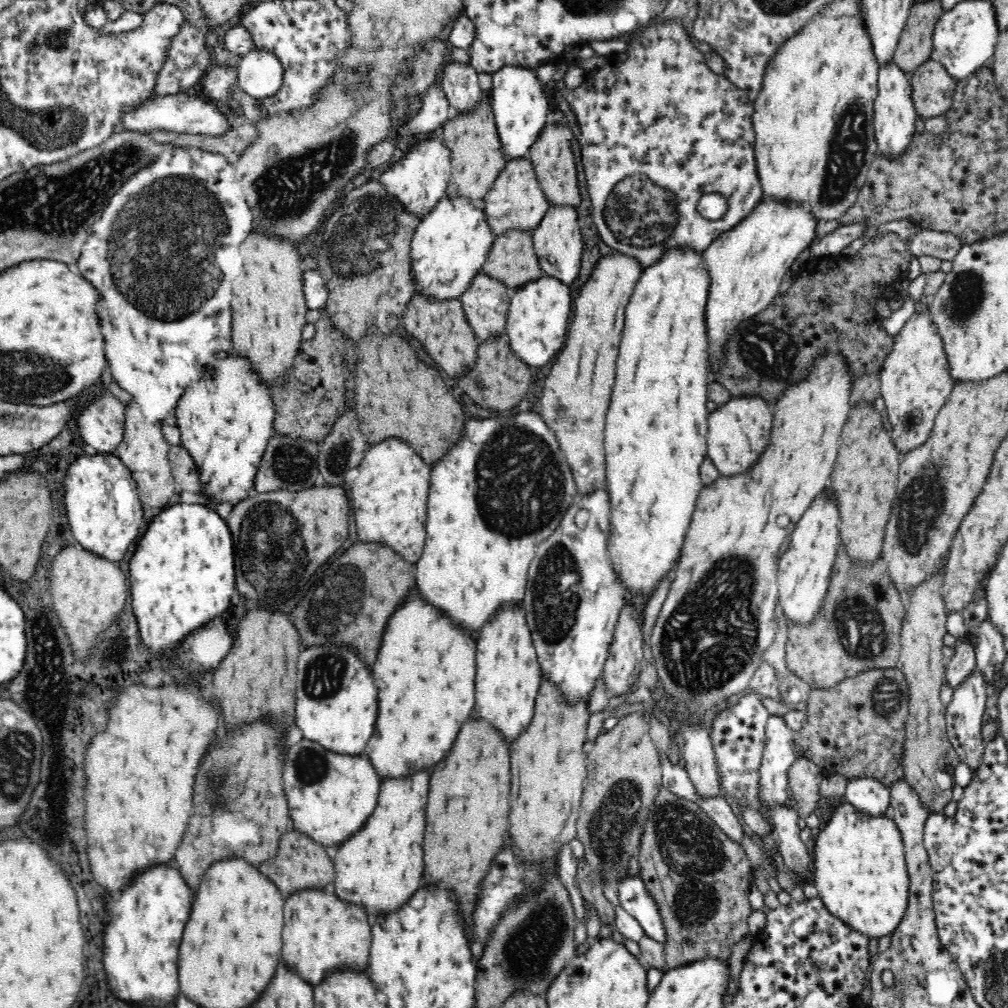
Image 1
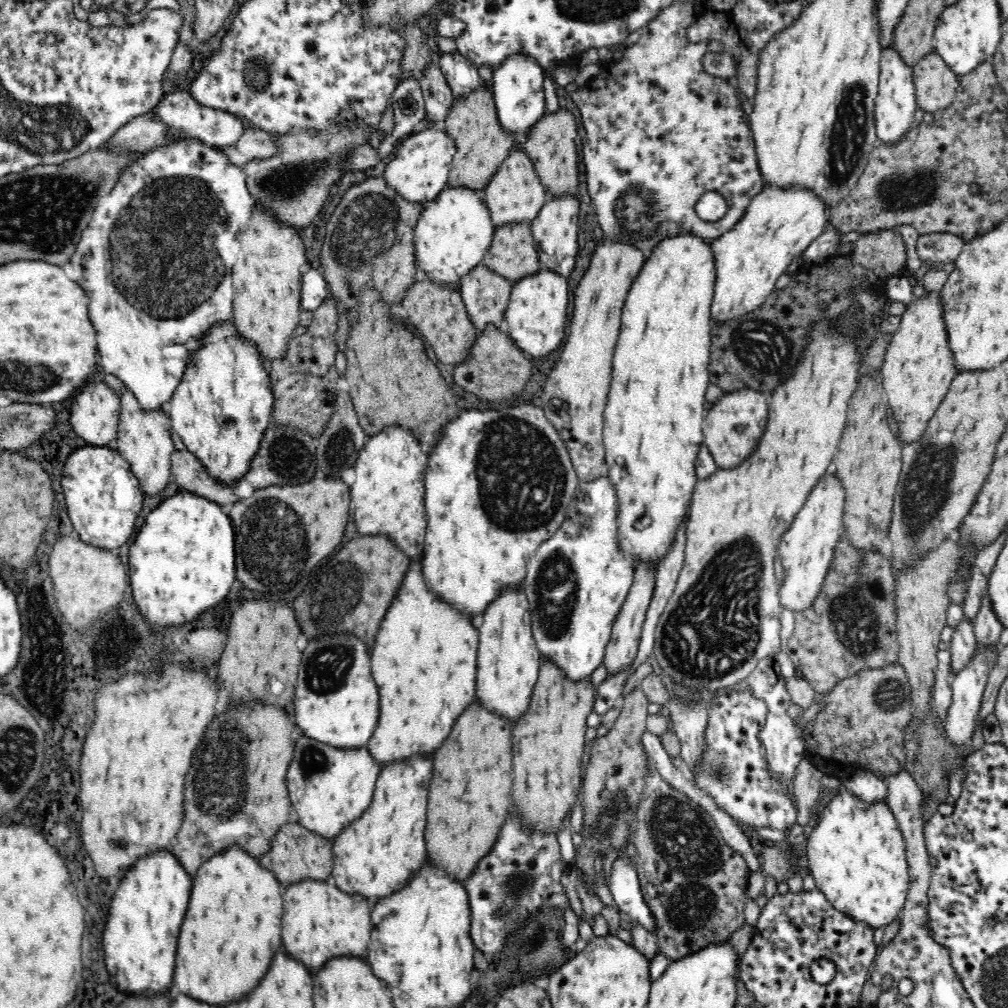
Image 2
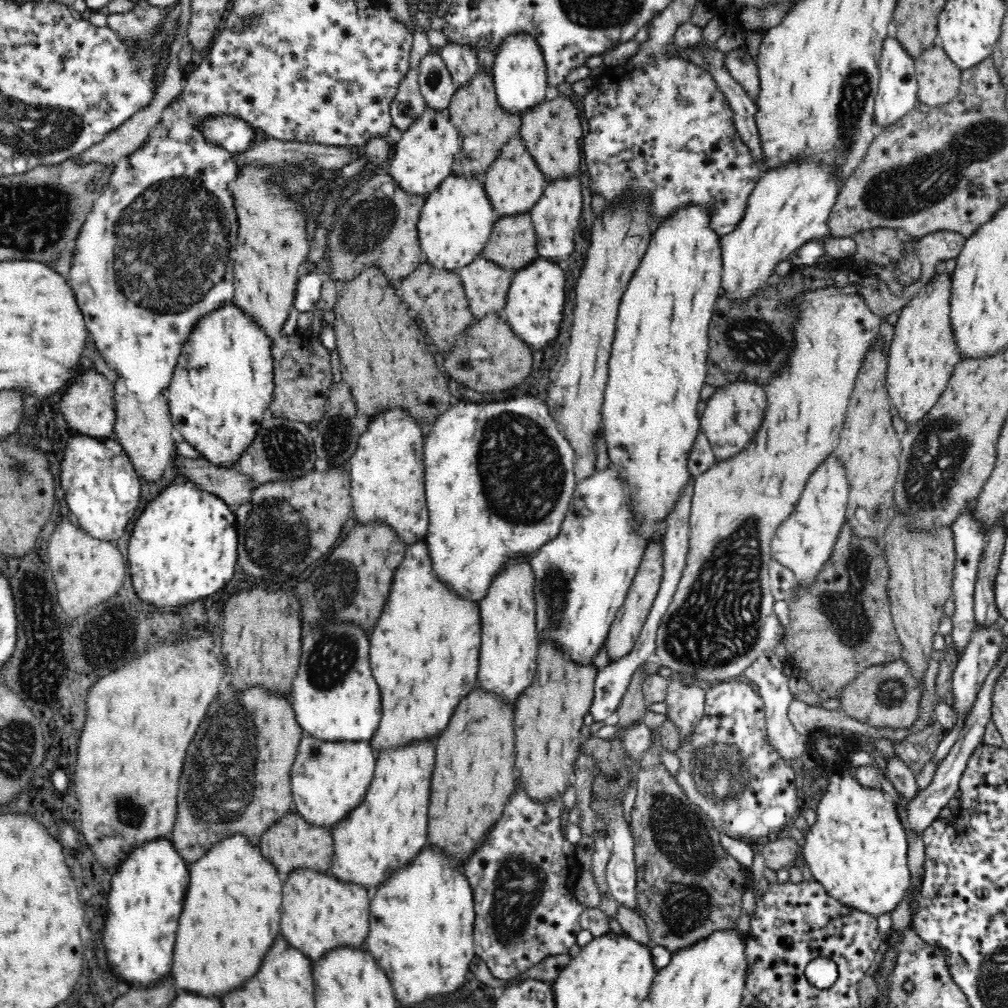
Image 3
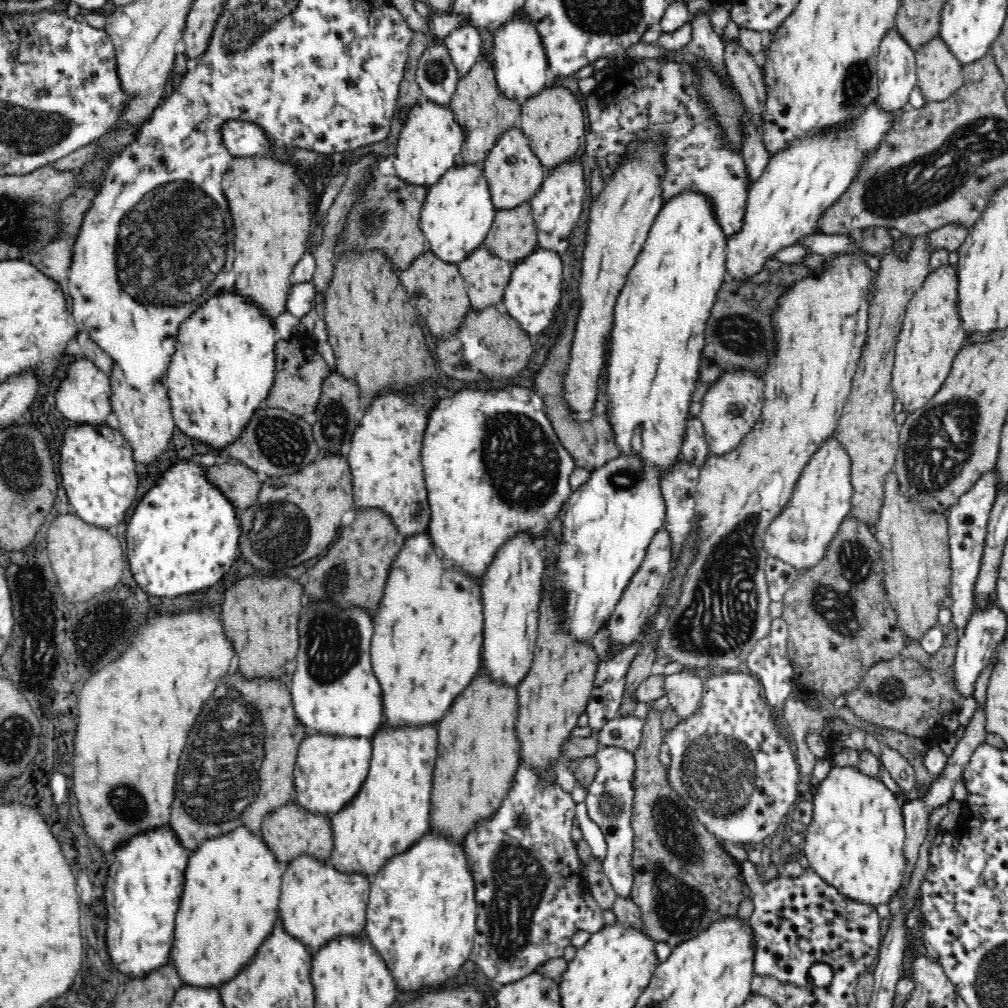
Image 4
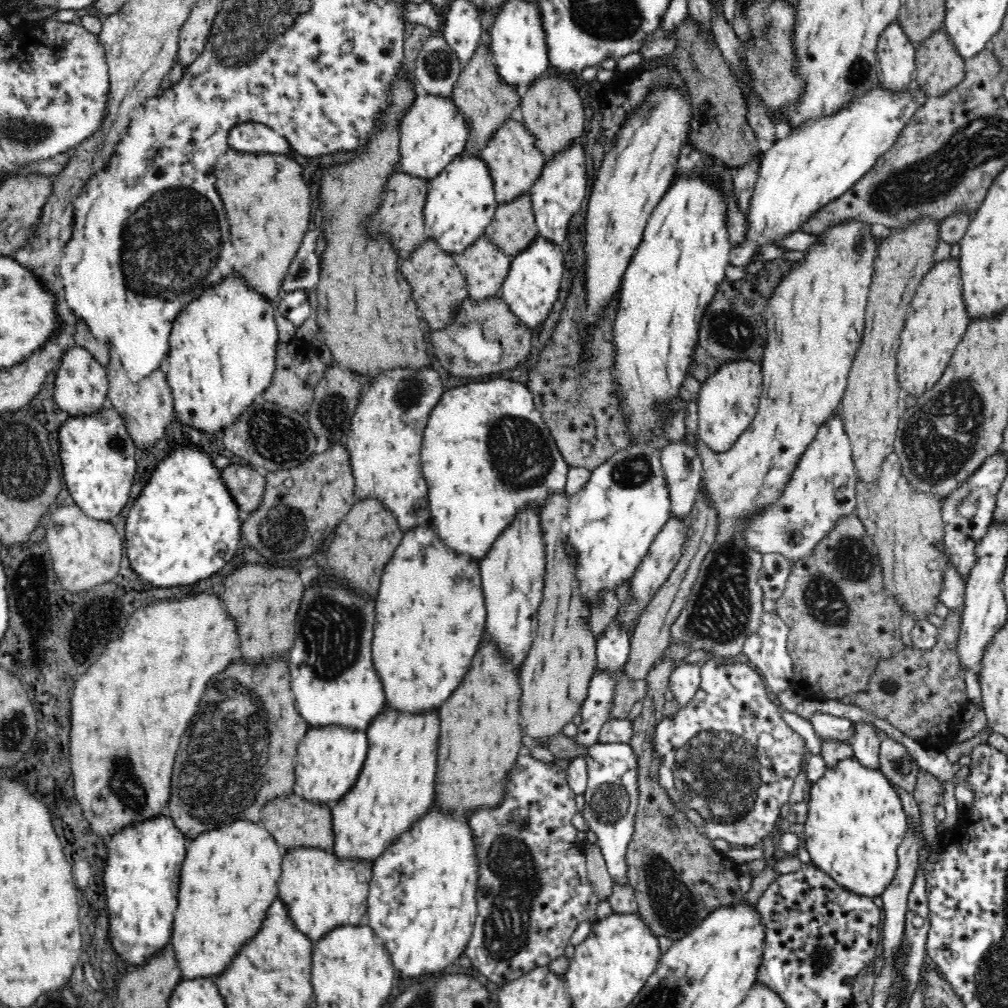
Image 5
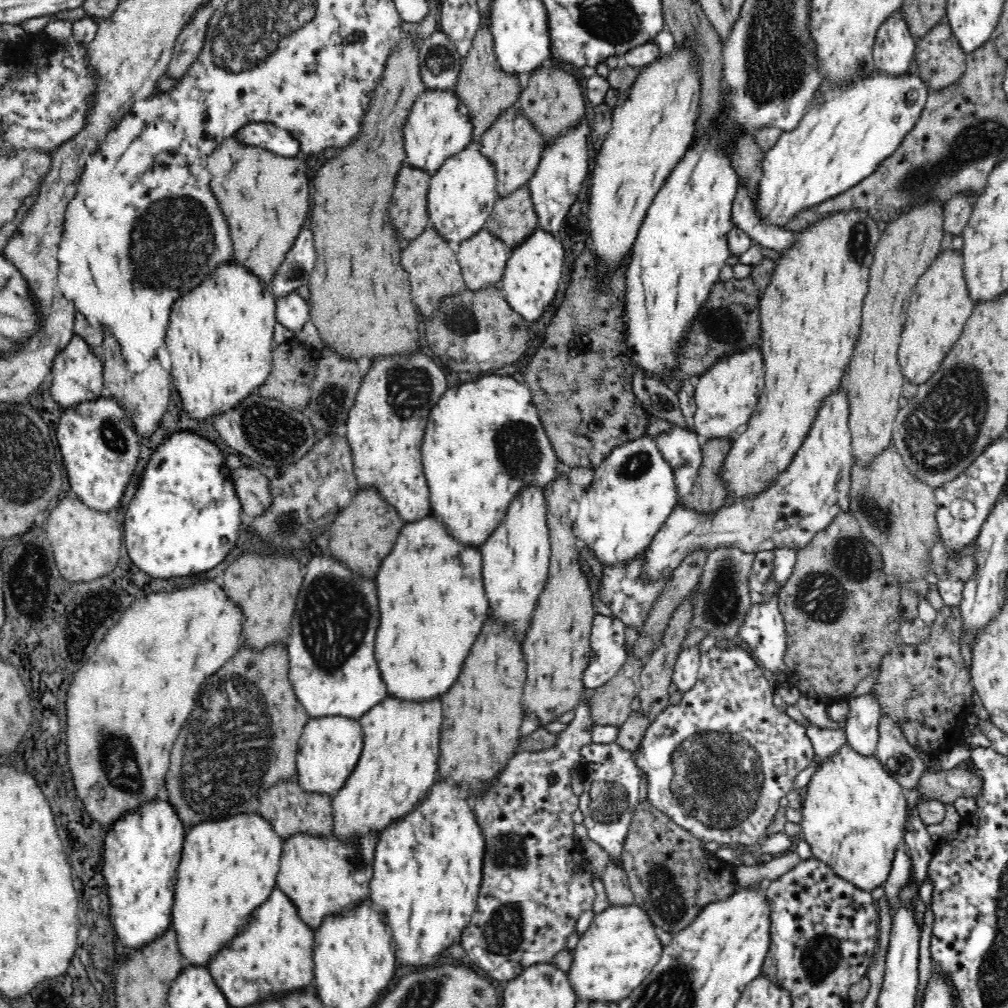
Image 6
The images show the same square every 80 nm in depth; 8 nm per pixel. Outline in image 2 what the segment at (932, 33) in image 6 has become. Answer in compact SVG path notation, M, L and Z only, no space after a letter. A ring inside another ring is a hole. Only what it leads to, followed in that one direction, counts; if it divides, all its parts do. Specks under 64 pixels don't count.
M932 52L913 66L917 105L926 112L942 111L950 106L959 86L959 78L940 54Z

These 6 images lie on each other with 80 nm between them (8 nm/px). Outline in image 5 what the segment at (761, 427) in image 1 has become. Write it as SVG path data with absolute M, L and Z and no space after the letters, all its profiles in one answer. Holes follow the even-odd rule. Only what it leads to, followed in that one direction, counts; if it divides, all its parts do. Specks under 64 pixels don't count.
M740 358L730 360L700 383L698 392L698 438L701 443L718 453L732 448L738 436L750 426L758 410L758 402L763 390L763 374L760 360Z

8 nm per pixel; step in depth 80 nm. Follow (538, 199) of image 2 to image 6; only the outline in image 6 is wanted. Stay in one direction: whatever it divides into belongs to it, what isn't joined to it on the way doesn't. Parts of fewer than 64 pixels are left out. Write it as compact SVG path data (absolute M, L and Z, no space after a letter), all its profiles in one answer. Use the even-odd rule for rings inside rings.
M514 105L508 106L490 126L482 132L481 153L495 166L497 174L497 192L499 196L509 196L524 187L532 178L542 152L545 136L526 119L522 110L517 110Z

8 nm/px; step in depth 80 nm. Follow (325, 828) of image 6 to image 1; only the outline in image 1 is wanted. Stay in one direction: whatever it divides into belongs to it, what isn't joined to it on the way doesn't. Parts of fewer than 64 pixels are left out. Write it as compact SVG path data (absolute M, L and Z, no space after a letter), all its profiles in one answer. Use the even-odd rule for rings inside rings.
M293 828L282 832L274 858L260 862L257 868L272 880L279 888L284 900L302 888L316 886L324 888L335 879L334 865L330 856L331 850L321 842L316 842L307 834Z

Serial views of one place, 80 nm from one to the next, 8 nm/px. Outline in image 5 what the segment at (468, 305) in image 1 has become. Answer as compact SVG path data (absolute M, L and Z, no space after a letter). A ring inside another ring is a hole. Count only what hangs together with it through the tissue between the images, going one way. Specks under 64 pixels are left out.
M482 234L464 251L458 252L455 261L464 275L469 296L482 300L499 294L511 257Z

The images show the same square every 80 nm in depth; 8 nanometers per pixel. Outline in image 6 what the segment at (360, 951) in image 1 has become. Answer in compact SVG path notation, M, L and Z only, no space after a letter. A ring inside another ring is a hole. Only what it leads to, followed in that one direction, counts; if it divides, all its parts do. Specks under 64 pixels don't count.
M370 830L368 834L360 834L360 836L357 836L357 834L352 835L356 835L356 838L351 838L351 836L348 836L348 838L341 838L337 832L332 832L330 836L312 836L311 834L306 834L305 832L298 832L298 834L292 834L292 836L288 836L283 839L280 866L278 868L276 878L277 888L282 890L286 896L290 897L290 900L292 900L298 909L300 918L313 930L322 924L324 916L328 916L328 914L340 914L340 912L346 912L346 910L350 910L350 904L352 904L352 902L360 902L360 900L364 900L364 898L369 898L370 896L369 884L373 877L375 846L376 840L378 840L378 834L373 834Z

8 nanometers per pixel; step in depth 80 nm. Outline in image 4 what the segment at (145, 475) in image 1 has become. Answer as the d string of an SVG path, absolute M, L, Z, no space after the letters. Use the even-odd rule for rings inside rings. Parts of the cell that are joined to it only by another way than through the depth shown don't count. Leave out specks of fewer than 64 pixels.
M117 363L112 364L109 375L111 382L110 404L112 405L112 418L117 423L120 432L125 436L133 450L133 459L138 464L154 462L170 442L175 420L171 413L171 402L165 385L158 380L152 384L148 392L135 390L126 382L122 369Z

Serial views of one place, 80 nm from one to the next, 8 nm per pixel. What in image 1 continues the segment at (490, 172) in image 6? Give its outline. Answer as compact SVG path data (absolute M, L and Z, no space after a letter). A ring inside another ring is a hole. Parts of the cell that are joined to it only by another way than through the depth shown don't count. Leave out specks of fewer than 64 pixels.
M448 194L442 197L438 200L438 204L434 205L433 210L420 218L412 236L411 261L417 292L421 292L424 296L433 296L438 300L459 298L474 275L482 270L495 236L487 223L486 213L481 203L470 200L468 197L448 197Z

